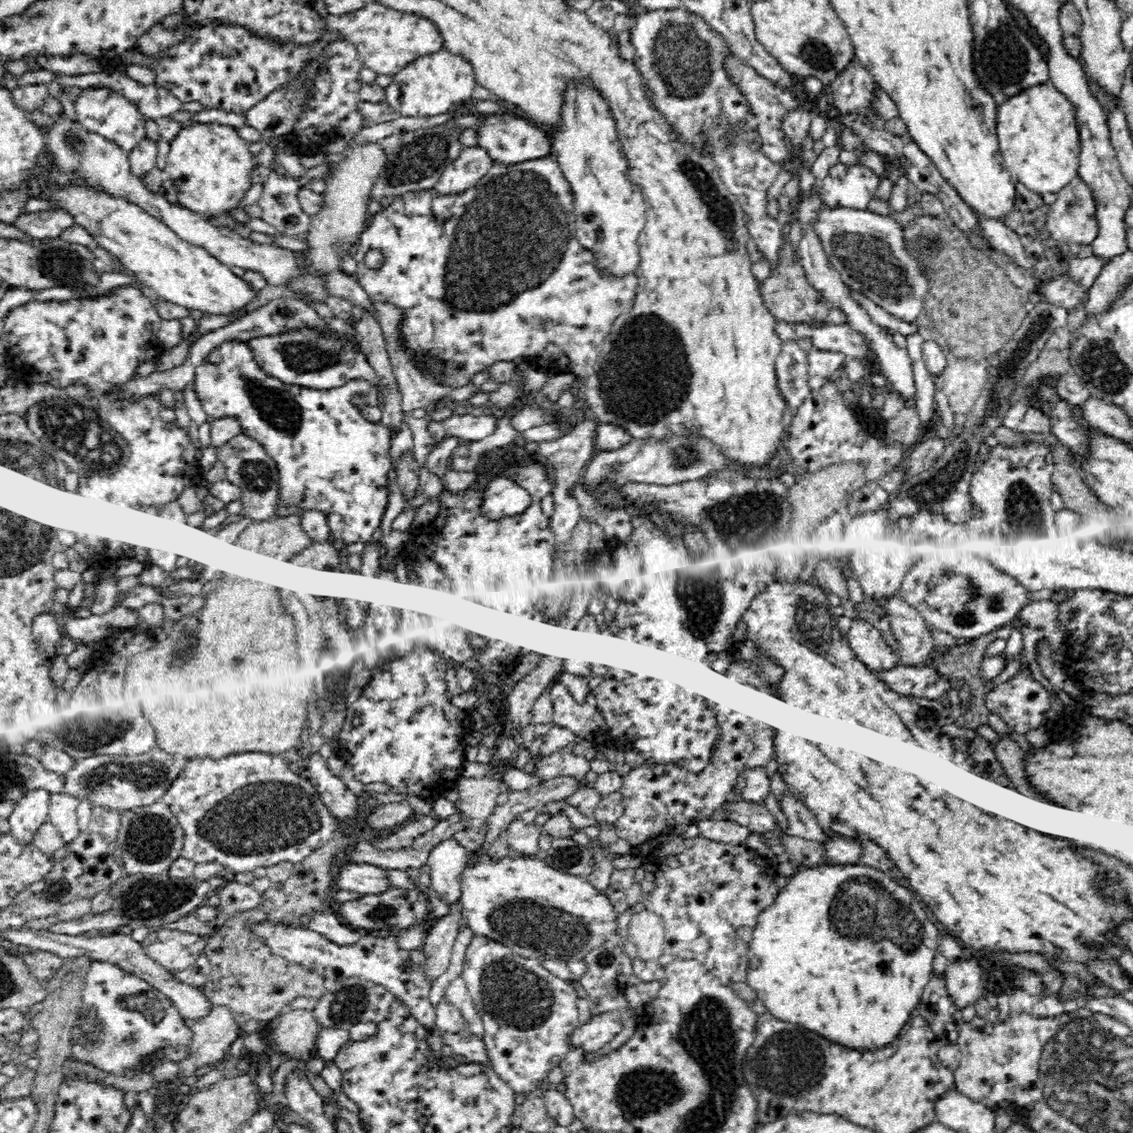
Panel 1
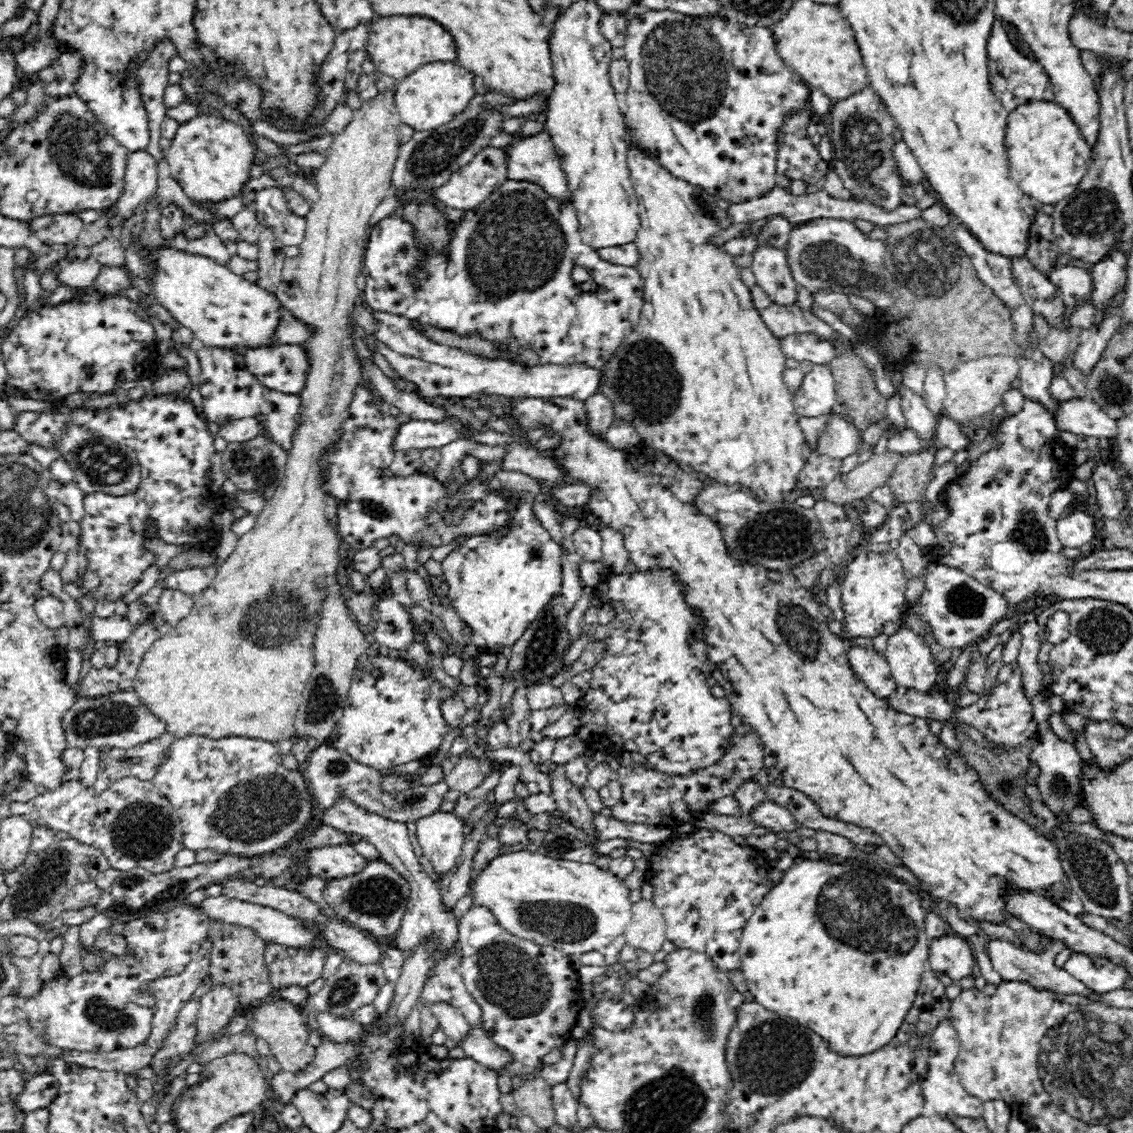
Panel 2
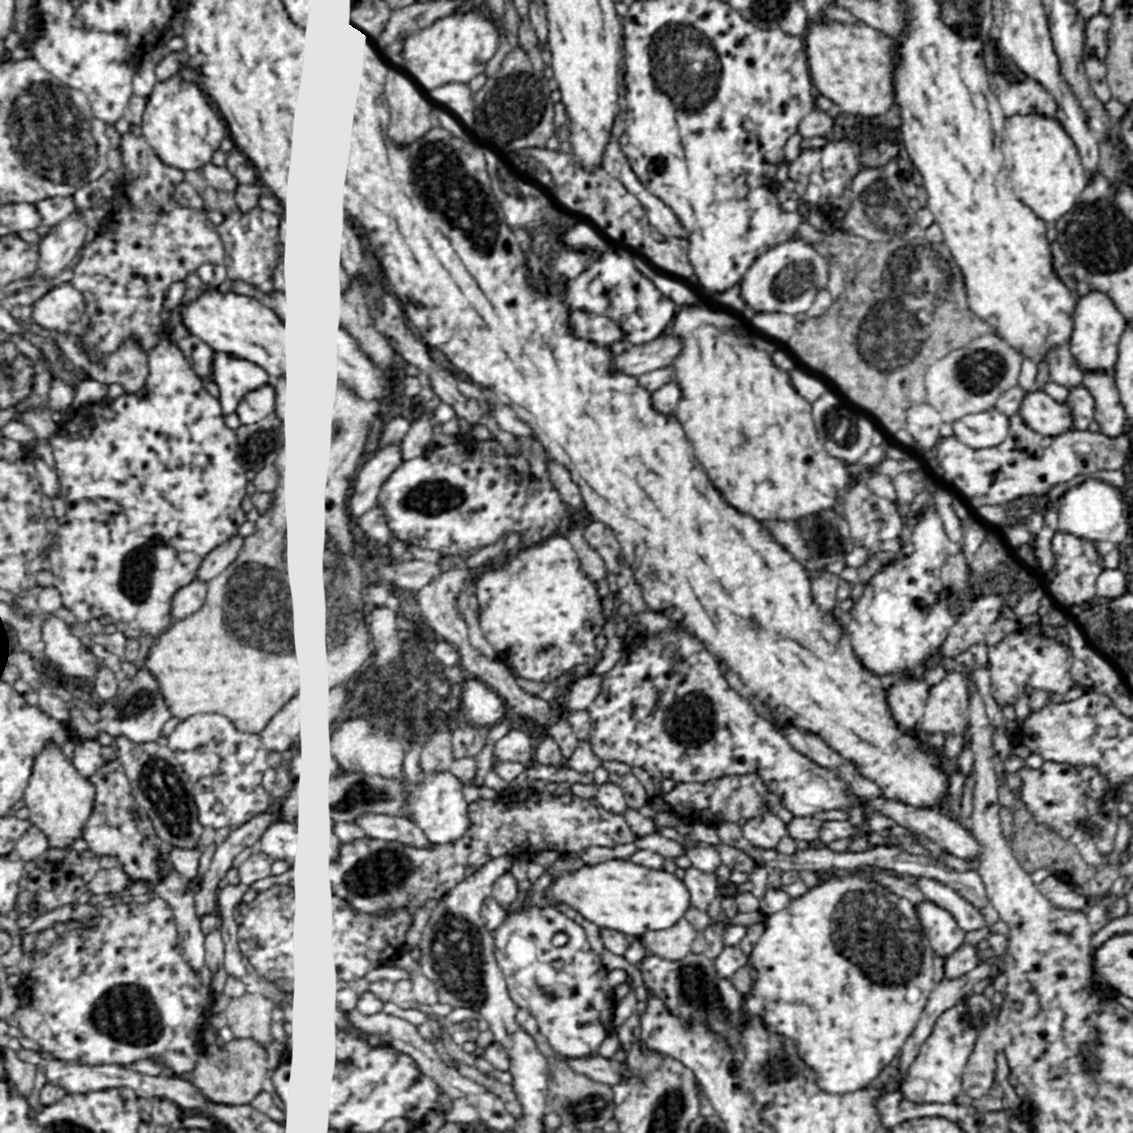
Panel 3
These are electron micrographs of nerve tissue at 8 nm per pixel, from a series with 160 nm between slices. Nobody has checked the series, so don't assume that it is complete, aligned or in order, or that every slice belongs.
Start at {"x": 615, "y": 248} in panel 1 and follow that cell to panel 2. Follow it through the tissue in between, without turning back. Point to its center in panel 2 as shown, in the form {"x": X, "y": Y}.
{"x": 584, "y": 121}

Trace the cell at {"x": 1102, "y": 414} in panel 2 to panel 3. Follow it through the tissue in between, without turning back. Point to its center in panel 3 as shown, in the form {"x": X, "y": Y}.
{"x": 1049, "y": 417}

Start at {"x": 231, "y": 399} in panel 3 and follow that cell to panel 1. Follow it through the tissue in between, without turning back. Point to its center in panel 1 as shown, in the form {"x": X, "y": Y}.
{"x": 309, "y": 358}

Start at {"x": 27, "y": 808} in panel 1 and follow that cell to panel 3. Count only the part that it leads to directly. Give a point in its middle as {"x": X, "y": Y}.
{"x": 1, "y": 880}

